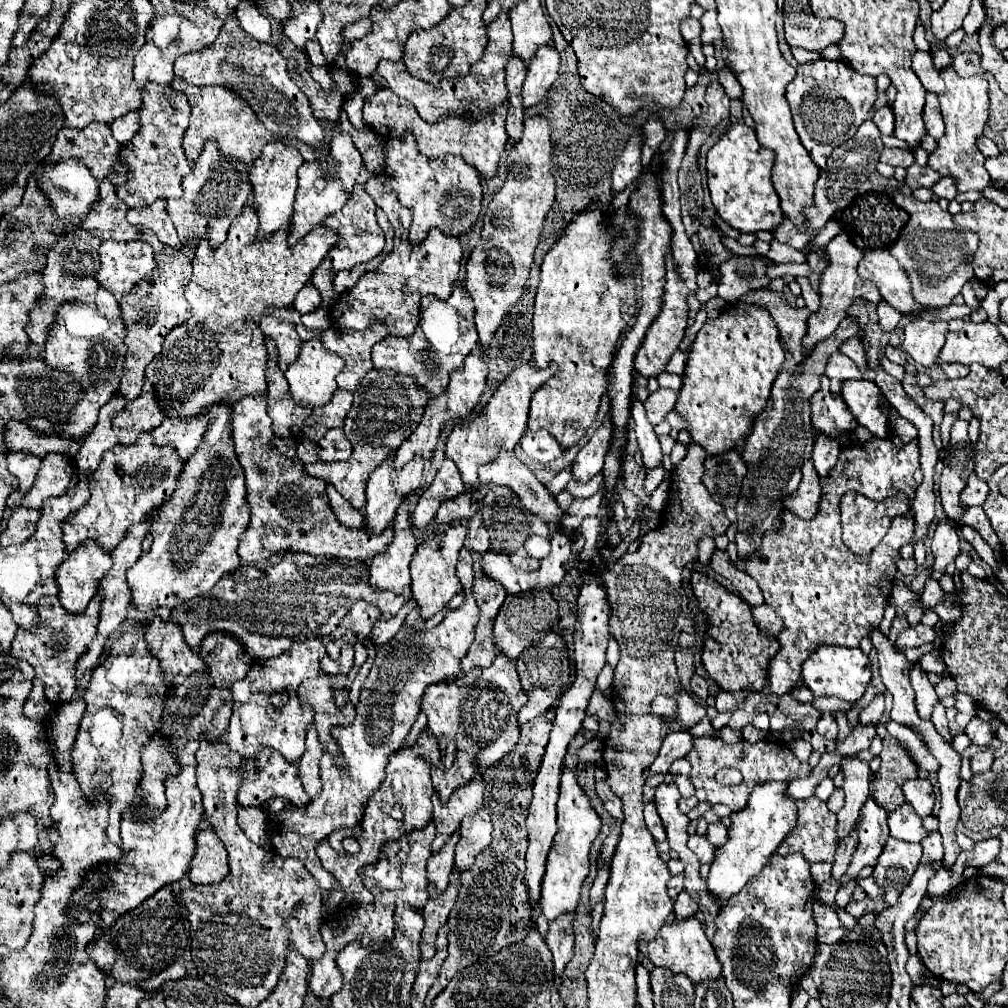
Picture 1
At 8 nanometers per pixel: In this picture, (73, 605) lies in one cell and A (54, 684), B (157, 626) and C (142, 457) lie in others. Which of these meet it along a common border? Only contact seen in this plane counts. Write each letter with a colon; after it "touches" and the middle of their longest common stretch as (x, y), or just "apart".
A: touches (68, 610)
B: apart
C: touches (90, 539)

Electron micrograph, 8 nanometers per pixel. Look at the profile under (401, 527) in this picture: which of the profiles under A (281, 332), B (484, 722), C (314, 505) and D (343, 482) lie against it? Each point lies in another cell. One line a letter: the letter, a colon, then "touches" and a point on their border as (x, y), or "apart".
A: apart
B: apart
C: touches (386, 548)
D: apart

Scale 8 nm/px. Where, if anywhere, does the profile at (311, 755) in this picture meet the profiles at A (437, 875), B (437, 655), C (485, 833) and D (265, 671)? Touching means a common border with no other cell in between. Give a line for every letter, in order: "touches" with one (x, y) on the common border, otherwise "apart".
A: apart
B: touches (320, 778)
C: apart
D: touches (304, 741)

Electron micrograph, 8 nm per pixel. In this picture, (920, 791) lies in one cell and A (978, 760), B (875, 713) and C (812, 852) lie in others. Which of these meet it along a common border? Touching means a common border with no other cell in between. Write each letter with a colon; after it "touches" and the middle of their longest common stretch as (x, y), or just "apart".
A: apart
B: apart
C: apart

